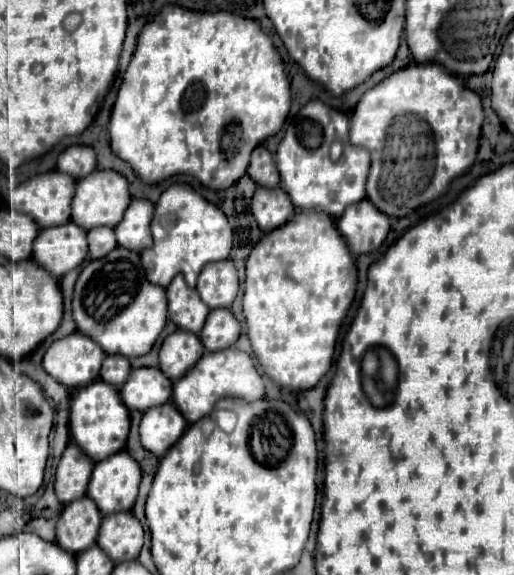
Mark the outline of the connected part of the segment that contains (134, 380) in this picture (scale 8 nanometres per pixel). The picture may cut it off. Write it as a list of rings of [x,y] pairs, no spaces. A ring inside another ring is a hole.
[[[140,367],[130,373],[130,379],[122,385],[120,397],[130,411],[148,411],[160,407],[172,397],[172,381],[154,367]]]

